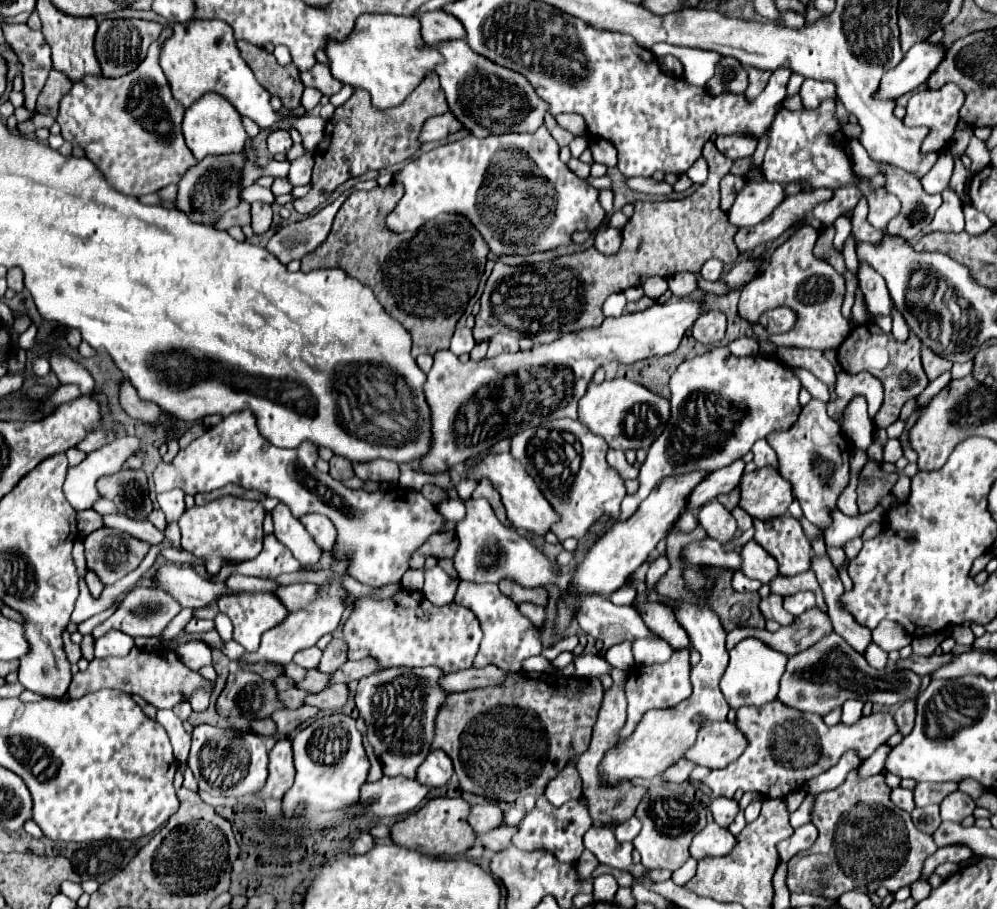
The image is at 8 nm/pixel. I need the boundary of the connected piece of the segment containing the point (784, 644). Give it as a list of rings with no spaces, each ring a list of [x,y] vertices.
[[[815,606],[807,610],[805,614],[801,614],[791,626],[779,628],[777,632],[767,632],[767,630],[757,630],[757,628],[737,628],[727,634],[727,650],[731,650],[739,640],[747,636],[755,636],[755,638],[761,638],[773,650],[793,656],[817,644],[825,634],[831,634],[831,632],[833,632],[833,624],[829,622],[827,612]]]

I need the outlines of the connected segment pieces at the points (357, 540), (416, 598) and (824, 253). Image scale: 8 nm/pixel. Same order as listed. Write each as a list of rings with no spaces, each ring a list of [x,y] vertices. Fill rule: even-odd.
[[[241,410],[195,438],[171,462],[161,462],[155,468],[153,480],[157,494],[173,488],[183,488],[187,494],[211,492],[235,482],[285,502],[297,518],[311,512],[325,514],[339,534],[335,540],[337,558],[349,558],[349,574],[353,578],[367,586],[401,582],[409,570],[411,554],[429,540],[429,536],[439,534],[445,524],[437,506],[415,490],[351,490],[329,474],[315,470],[315,460],[315,444],[303,442],[289,452],[277,448],[259,434],[253,412]]]
[[[401,590],[397,596],[393,596],[389,600],[381,600],[381,602],[375,602],[371,598],[357,598],[355,610],[343,626],[343,638],[349,646],[349,660],[361,660],[365,656],[373,656],[381,662],[381,668],[439,666],[441,670],[445,670],[445,674],[449,674],[449,672],[459,672],[463,668],[473,666],[475,654],[479,650],[479,642],[481,642],[481,626],[479,626],[477,616],[469,608],[465,608],[457,602],[437,608],[427,598],[423,598],[421,592]]]
[[[829,226],[821,236],[819,236],[819,242],[815,244],[815,256],[817,258],[825,258],[829,264],[835,266],[835,270],[843,276],[846,272],[846,265],[841,258],[841,254],[833,248],[833,234],[835,234],[835,228]]]

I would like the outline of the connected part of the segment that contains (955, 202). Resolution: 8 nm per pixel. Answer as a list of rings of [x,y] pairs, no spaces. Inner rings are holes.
[[[947,186],[941,192],[941,196],[943,196],[943,204],[939,206],[933,222],[923,230],[925,234],[933,232],[933,230],[939,230],[939,232],[961,232],[963,226],[965,226],[963,210],[961,210],[961,198],[957,196],[957,192]]]

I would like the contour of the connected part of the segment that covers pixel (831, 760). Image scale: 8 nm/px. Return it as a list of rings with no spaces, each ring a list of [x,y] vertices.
[[[779,700],[761,708],[737,710],[737,726],[749,738],[749,746],[727,768],[713,770],[705,780],[701,780],[713,798],[733,798],[739,788],[743,792],[761,792],[769,798],[785,798],[789,792],[805,786],[807,780],[835,766],[847,750],[857,750],[863,758],[867,758],[879,744],[887,742],[897,732],[897,724],[893,724],[891,714],[861,716],[861,720],[853,726],[827,726],[821,716],[793,710]]]

